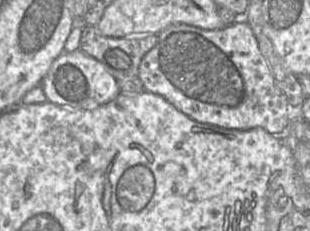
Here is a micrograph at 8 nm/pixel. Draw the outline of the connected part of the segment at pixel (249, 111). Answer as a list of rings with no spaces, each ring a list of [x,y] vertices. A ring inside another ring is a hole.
[[[237,20],[222,29],[206,30],[186,24],[168,26],[158,34],[158,43],[142,59],[138,77],[145,90],[164,97],[192,120],[225,129],[261,128],[280,134],[288,124],[288,100],[262,55],[251,27]]]

